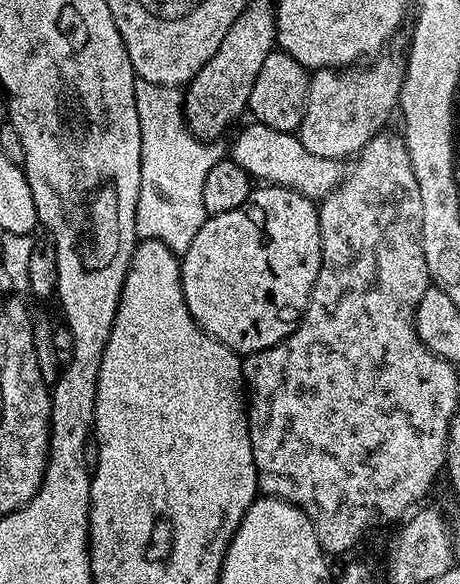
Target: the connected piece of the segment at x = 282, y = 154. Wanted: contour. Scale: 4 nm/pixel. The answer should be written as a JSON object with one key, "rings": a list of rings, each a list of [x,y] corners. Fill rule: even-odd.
{"rings":[[[255,121],[249,122],[249,127],[244,127],[236,135],[236,140],[232,143],[230,158],[246,173],[251,175],[253,180],[263,181],[273,187],[285,187],[294,193],[302,193],[302,197],[319,201],[324,199],[345,178],[346,167],[339,159],[327,159],[326,157],[314,157],[314,153],[306,150],[306,145],[302,145],[299,134],[290,131],[279,131],[270,129],[270,125],[262,125]]]}

